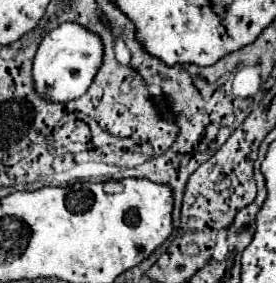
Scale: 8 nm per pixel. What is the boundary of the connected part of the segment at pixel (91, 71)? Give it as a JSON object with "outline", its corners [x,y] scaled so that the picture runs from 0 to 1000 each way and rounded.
{"outline":[[[221,81],[178,110],[120,208],[120,293],[141,343],[185,364],[243,364],[286,350],[330,300],[373,201],[373,159],[351,124],[293,95],[286,81]]]}

